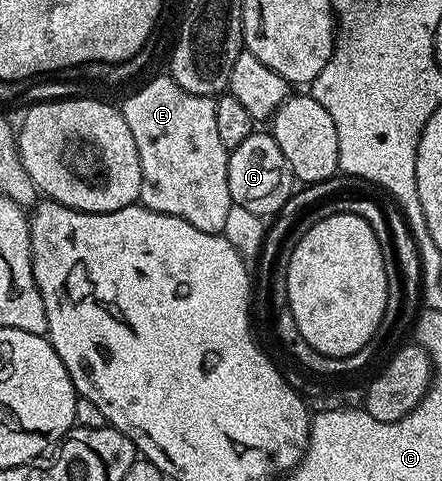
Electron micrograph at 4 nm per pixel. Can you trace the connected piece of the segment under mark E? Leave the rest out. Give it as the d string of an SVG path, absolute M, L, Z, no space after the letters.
M162 75L153 77L142 89L137 89L125 105L120 106L127 127L131 127L131 139L139 151L141 164L140 204L146 209L171 215L199 227L204 233L221 233L226 222L227 211L234 205L231 191L227 187L227 163L230 150L223 147L219 140L219 130L215 124L215 100L212 97L200 97L183 91L174 83L172 77Z

